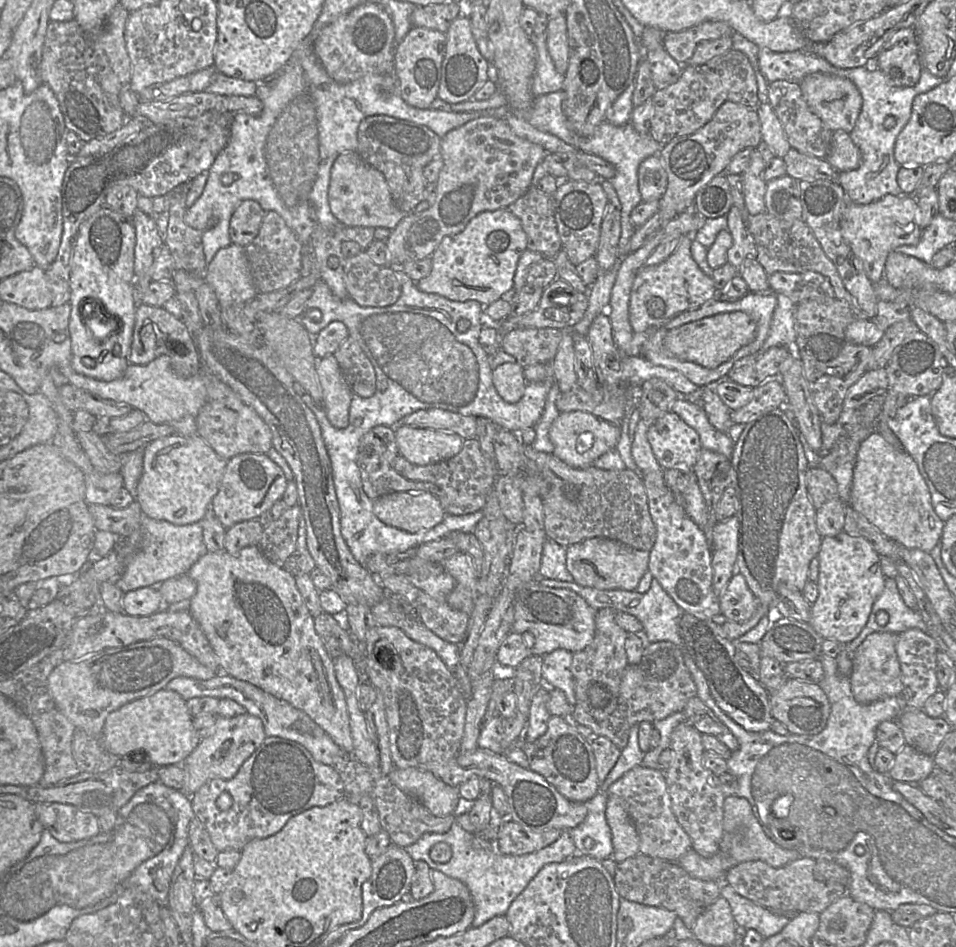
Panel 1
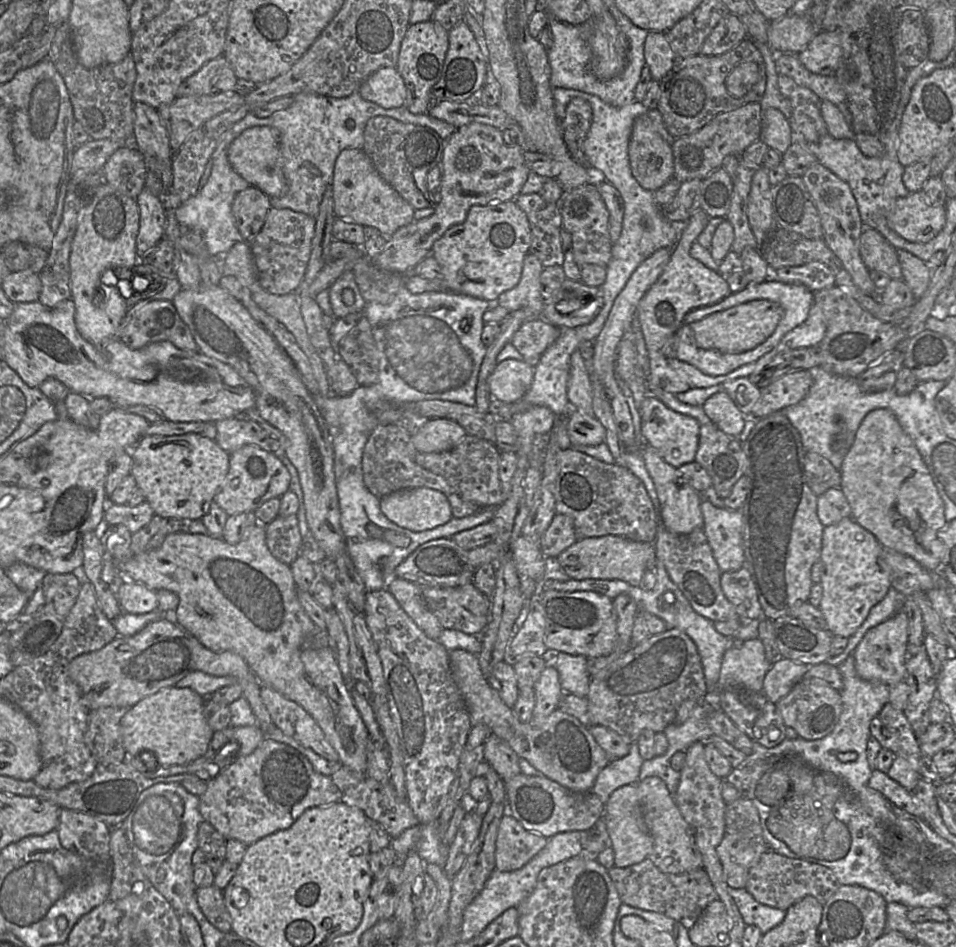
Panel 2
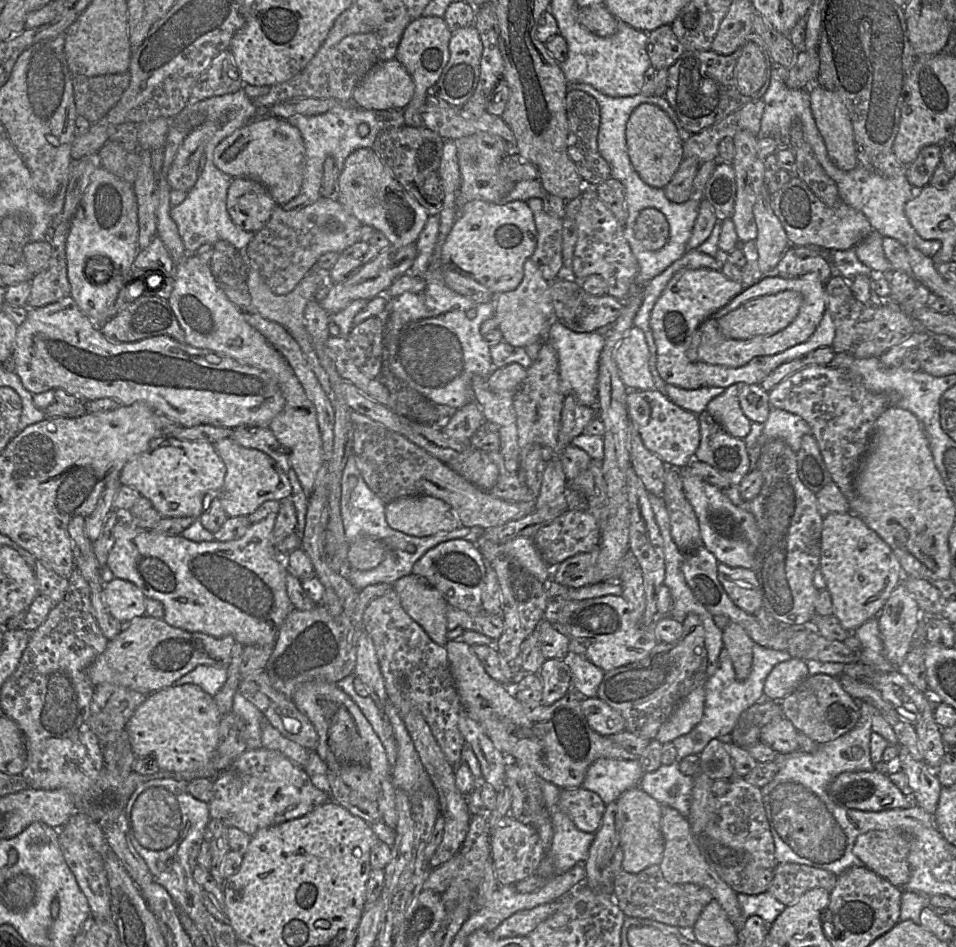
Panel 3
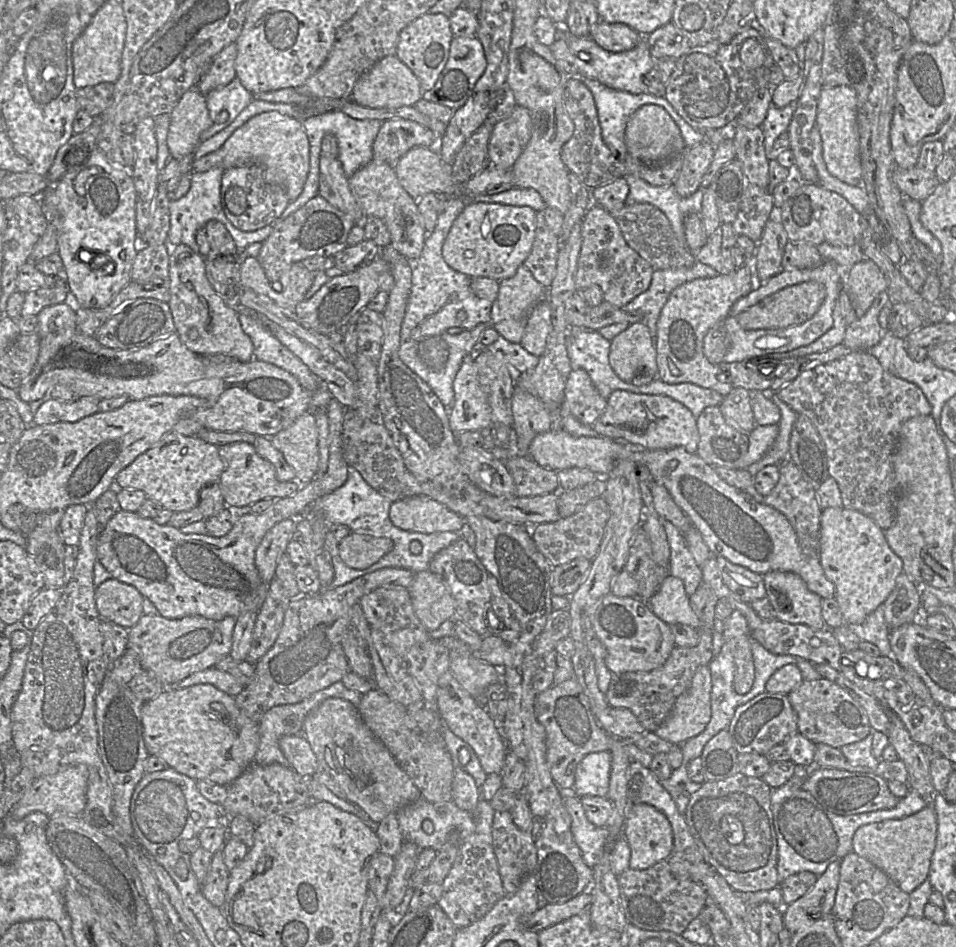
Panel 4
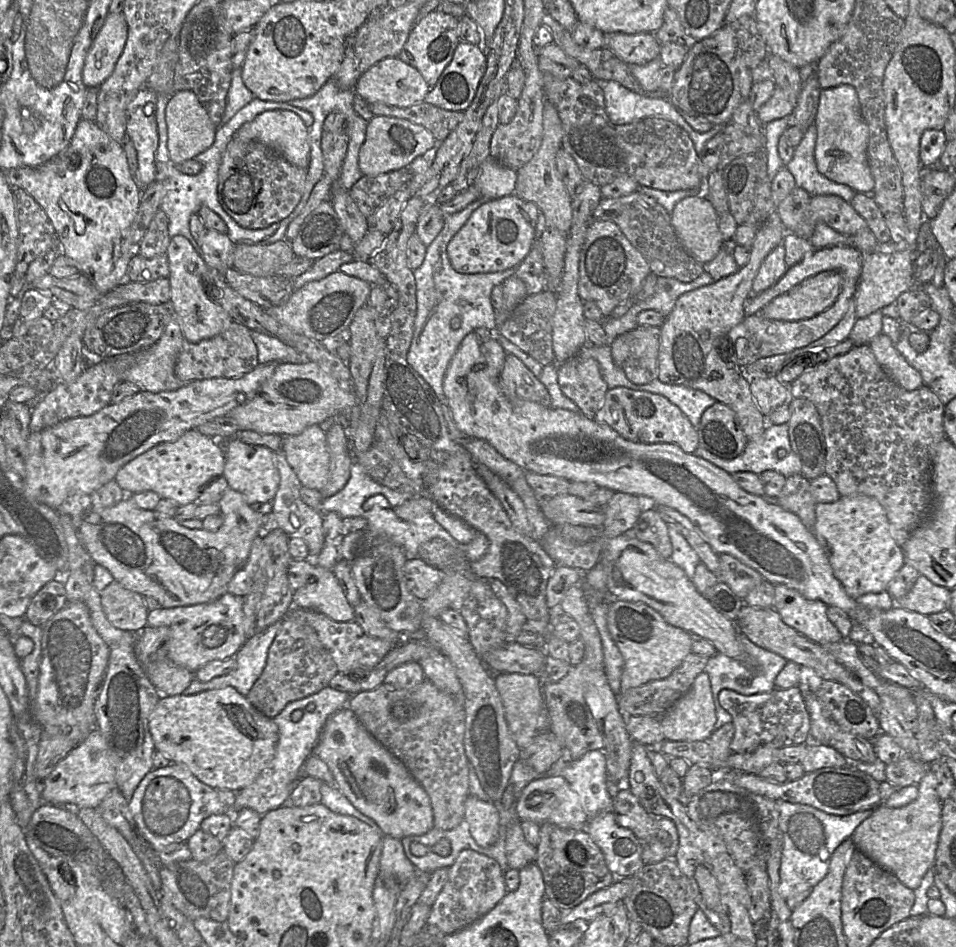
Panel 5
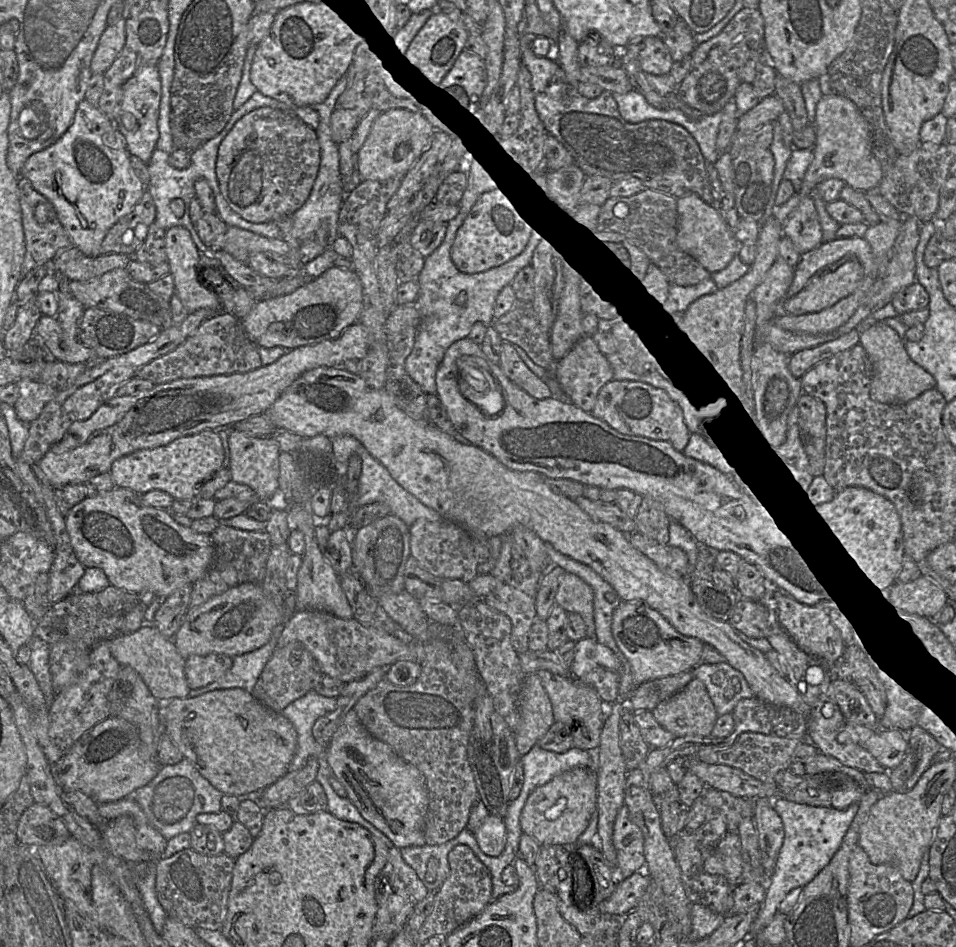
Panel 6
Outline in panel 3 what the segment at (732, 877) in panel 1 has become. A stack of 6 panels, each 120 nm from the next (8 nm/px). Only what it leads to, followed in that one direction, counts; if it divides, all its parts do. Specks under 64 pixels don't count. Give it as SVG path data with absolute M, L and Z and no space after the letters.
M778 863L768 892L788 906L815 888L831 892L836 886L837 877L828 870L804 864Z

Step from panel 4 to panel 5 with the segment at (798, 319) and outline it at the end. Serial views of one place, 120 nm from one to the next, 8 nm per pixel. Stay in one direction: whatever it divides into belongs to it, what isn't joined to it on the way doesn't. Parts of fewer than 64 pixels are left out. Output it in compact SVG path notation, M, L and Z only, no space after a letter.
M836 271L821 272L775 297L762 308L760 314L783 321L813 317L835 301L841 292L842 282L842 276Z

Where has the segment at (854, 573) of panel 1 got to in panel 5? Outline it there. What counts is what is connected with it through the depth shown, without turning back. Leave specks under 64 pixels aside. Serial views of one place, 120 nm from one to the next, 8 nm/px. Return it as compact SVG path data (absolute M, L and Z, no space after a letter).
M856 495L841 496L832 503L817 503L813 534L823 548L834 576L843 585L846 593L854 600L867 593L886 591L890 582L906 562L904 553L892 537L886 512L875 498Z

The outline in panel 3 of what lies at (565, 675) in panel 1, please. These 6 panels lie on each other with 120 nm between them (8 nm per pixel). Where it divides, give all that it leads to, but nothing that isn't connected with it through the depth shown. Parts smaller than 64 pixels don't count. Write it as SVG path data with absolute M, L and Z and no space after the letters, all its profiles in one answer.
M568 653L563 661L571 671L572 689L581 697L596 697L605 672L575 653Z

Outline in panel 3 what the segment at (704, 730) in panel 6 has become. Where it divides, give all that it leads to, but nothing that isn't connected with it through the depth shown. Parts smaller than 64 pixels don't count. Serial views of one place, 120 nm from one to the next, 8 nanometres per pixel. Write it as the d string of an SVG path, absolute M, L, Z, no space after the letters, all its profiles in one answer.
M705 684L684 697L670 718L660 727L656 739L665 744L689 733L702 719L705 707Z

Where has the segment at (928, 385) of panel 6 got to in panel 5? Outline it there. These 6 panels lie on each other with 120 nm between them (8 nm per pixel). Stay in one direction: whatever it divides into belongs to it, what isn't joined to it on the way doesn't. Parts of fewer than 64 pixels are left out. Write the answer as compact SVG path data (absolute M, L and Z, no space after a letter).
M883 332L868 345L885 373L900 387L912 391L923 386L921 374L906 361L895 343Z

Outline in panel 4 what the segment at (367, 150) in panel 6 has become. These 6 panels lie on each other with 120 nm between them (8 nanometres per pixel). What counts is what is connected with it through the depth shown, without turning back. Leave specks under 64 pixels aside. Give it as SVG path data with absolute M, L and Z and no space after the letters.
M401 118L386 120L373 143L373 160L394 165L410 149L428 148L434 141L434 132L417 122Z

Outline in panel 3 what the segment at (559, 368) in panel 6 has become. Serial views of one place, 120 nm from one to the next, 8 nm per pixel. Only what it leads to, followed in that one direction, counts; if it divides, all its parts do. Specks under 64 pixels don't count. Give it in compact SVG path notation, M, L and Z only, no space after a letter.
M566 395L561 413L561 426L558 433L560 448L571 444L571 440L583 433L585 427L597 417L596 407L580 404L573 395Z

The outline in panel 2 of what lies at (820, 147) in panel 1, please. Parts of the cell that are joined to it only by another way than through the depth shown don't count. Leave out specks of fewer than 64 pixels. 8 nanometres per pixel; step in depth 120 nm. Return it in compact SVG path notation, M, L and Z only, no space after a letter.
M778 74L778 87L791 104L788 122L793 133L801 134L808 142L817 142L829 134L820 111L821 100L814 92L781 74Z

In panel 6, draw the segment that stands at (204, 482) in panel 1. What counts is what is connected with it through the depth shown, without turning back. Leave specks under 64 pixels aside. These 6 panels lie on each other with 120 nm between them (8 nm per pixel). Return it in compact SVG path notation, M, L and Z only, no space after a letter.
M204 430L178 438L167 445L140 450L112 463L109 473L118 488L137 494L162 491L176 500L193 500L206 480L223 468L224 450L219 431Z

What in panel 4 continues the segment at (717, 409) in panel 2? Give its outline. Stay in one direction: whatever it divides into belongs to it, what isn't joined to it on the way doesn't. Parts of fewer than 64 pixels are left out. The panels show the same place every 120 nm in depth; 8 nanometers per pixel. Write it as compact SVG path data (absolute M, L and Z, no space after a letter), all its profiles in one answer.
M734 387L718 406L725 419L743 432L749 433L756 425L749 390Z

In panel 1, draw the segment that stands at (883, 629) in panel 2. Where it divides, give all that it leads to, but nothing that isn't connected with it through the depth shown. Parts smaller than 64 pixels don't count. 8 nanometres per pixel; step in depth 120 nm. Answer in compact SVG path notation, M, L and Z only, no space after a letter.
M875 632L869 634L852 655L851 690L860 704L901 695L903 689L900 664L896 653L899 633Z

